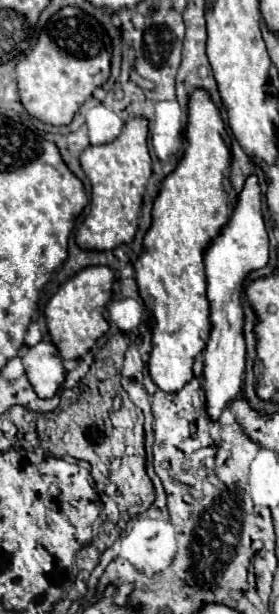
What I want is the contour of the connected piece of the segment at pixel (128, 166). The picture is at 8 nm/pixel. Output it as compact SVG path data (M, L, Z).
M131 118L125 122L117 140L89 146L81 152L81 168L91 182L91 210L75 240L85 250L113 250L133 240L139 224L143 192L151 178L151 156L147 148L147 120Z

